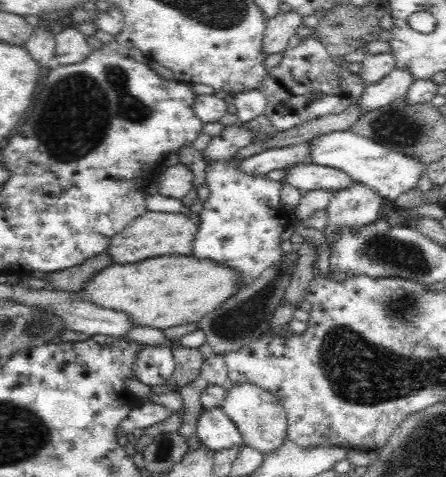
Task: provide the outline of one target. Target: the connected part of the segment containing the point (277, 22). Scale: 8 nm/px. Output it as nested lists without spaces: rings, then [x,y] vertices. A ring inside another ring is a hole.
[[[295,10],[287,13],[279,13],[265,22],[264,38],[262,39],[261,51],[267,56],[281,54],[287,49],[288,40],[295,34],[295,30],[303,24],[302,19]]]

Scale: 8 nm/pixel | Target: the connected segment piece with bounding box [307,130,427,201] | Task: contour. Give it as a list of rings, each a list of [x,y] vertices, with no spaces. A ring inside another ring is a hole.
[[[349,130],[332,132],[312,138],[310,163],[336,168],[348,173],[352,181],[361,183],[386,200],[396,200],[404,192],[417,188],[422,172],[427,169],[420,161],[408,157],[400,151],[390,149],[368,138],[353,134]]]

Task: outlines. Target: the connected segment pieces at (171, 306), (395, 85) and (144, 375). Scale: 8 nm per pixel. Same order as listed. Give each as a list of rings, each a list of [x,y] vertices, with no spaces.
[[[162,256],[138,264],[114,264],[91,276],[81,288],[96,306],[127,314],[137,326],[172,328],[198,322],[240,288],[240,271],[192,256]]]
[[[394,68],[390,74],[378,82],[367,84],[364,87],[362,96],[356,102],[357,106],[363,110],[364,115],[376,108],[388,106],[390,102],[405,96],[413,82],[411,72]]]
[[[144,345],[136,356],[133,378],[148,386],[160,386],[170,381],[175,369],[170,347]]]

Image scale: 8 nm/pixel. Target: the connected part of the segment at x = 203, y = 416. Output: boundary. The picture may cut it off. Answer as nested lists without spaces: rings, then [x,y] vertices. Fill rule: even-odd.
[[[220,407],[203,409],[196,421],[196,436],[199,445],[219,451],[242,444],[236,425]]]

